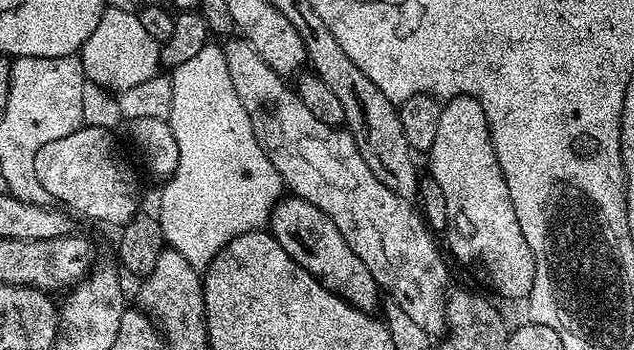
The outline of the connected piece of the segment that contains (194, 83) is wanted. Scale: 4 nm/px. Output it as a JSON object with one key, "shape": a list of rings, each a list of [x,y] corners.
{"shape":[[[212,44],[205,45],[199,55],[187,59],[179,68],[172,70],[173,94],[171,111],[167,118],[175,143],[179,147],[177,171],[170,175],[161,189],[161,213],[159,220],[168,248],[179,251],[191,267],[199,271],[208,269],[209,265],[235,239],[244,233],[264,230],[270,224],[273,209],[283,197],[283,182],[279,171],[267,159],[235,87],[231,87],[231,71],[227,71],[227,59],[224,48],[213,49]]]}

